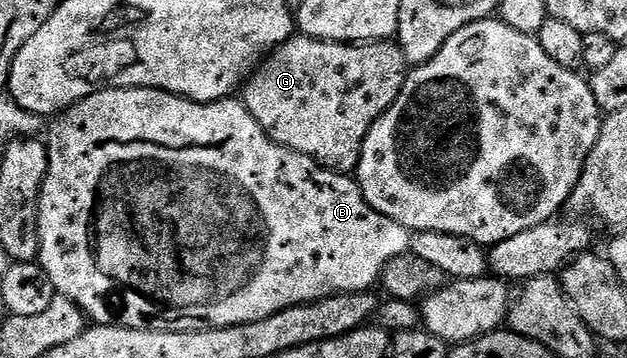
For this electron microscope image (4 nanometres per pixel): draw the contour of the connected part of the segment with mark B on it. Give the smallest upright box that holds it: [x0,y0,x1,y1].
[38,87,413,331]

